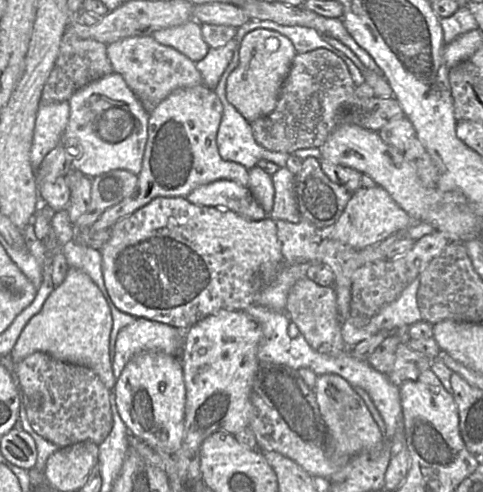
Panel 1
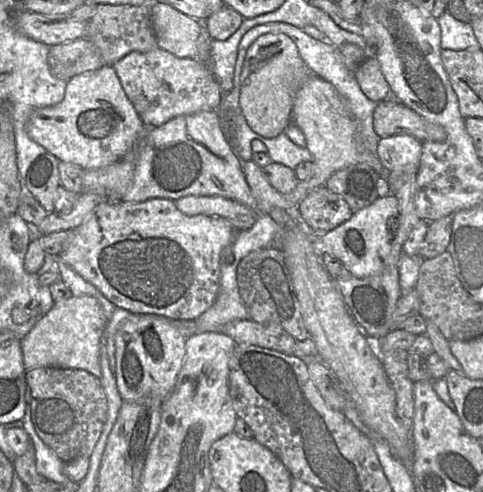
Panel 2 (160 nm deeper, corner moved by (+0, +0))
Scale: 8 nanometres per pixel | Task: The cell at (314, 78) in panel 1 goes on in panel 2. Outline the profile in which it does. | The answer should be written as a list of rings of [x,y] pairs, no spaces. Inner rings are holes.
[[[395,97],[377,103],[373,127],[379,137],[410,135],[422,143],[443,142],[447,138],[442,126],[427,121]]]

